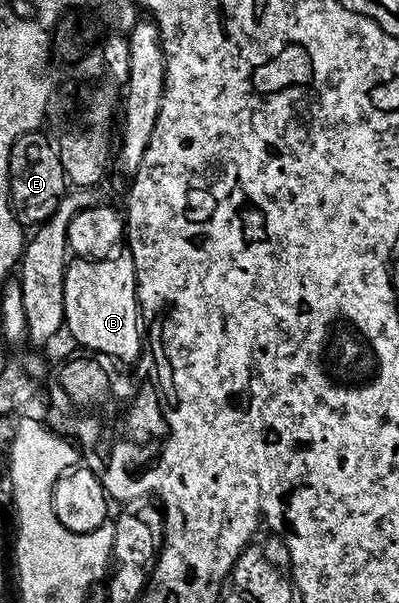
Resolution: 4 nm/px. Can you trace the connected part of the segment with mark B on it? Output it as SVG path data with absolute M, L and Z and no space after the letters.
M123 252L123 254L116 253L114 256L105 257L91 261L78 257L72 257L67 264L67 271L65 272L65 312L63 313L63 321L65 323L66 333L71 333L81 345L84 346L84 351L94 352L95 354L107 354L114 358L116 363L123 364L123 362L131 362L140 357L141 349L139 350L139 342L141 346L141 311L139 308L139 295L137 293L137 283L135 281L135 261L130 256L130 253Z

